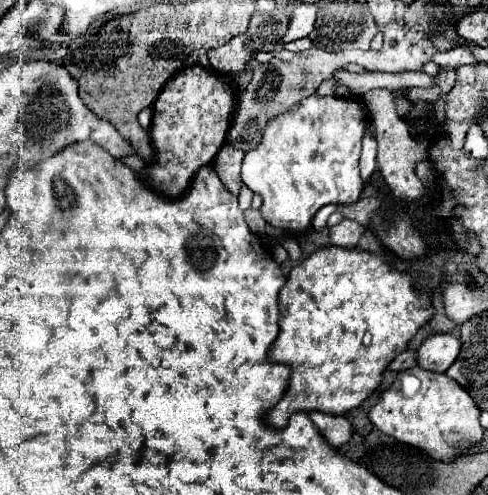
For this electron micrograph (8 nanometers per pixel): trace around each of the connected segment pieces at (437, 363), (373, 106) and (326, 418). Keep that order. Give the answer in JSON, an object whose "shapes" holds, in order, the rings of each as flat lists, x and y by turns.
{"shapes":[[[433,334,417,350,419,366,431,372,445,372,459,356,461,340,455,334]],[[383,88,369,90,365,94,365,104,371,112,371,120,375,126,375,138,379,144,376,157,377,170,397,200,405,200,405,198,407,198,407,202,417,200,423,194,423,184,415,174,415,164,423,162,427,158,429,142,427,140,415,140,411,136,409,124,405,120,401,120,395,112,393,94,389,90,383,90]],[[311,412,311,420,315,426,321,430,325,440,339,448,351,438,351,422,345,416,333,416,333,414,323,414,323,412]]]}

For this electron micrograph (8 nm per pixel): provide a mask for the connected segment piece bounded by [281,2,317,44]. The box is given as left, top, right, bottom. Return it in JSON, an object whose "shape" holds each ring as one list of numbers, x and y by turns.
{"shape":[[297,2,295,10,293,10,293,16,291,16,291,22,289,22,289,28,287,28,285,36,281,38,281,42,285,44,285,42,293,42,293,40,309,36,309,32,315,26,315,14,317,14,315,4]]}

